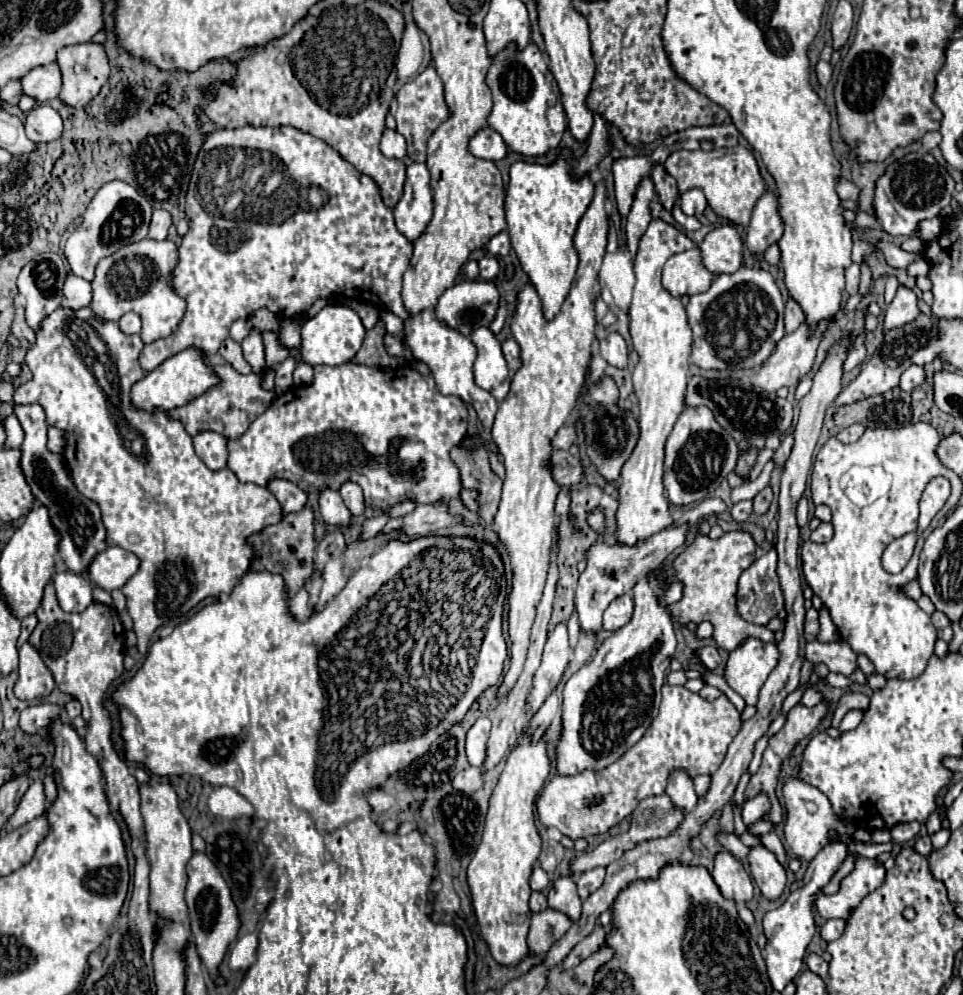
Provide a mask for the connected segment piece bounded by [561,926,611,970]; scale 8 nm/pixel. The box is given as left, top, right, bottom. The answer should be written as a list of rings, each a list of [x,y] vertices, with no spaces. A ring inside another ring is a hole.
[[[597,926],[587,938],[583,938],[583,940],[567,954],[567,958],[561,962],[563,970],[575,968],[581,960],[585,960],[587,956],[595,954],[595,952],[599,950],[599,946],[605,942],[605,934],[607,934],[609,930],[611,930],[611,926]]]

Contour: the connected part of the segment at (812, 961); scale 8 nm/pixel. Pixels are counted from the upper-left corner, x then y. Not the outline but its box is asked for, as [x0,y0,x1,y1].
[805,952,827,978]

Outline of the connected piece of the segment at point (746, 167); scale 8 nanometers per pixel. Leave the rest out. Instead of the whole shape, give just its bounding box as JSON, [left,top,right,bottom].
[665,146,765,224]

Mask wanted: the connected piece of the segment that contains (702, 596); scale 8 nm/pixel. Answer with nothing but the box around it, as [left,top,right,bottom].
[669,532,773,650]

